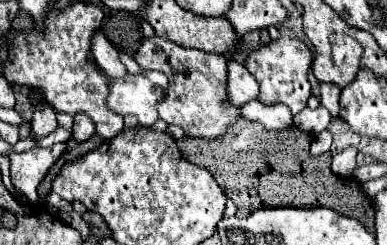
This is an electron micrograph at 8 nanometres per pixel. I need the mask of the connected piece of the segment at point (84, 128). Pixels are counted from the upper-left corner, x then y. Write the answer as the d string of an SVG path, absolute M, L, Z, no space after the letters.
M79 113L79 115L75 117L75 123L73 123L73 137L75 137L77 141L87 141L93 133L95 133L93 121L91 121L87 115Z

